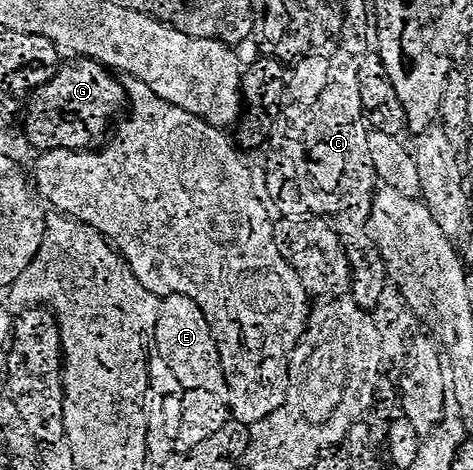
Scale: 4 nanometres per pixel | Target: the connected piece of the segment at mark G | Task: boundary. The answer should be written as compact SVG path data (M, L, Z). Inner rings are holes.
M78 56L67 61L60 65L57 76L53 76L49 84L30 91L26 95L27 102L25 98L25 133L29 144L39 152L90 150L98 147L108 137L113 123L128 105L122 81L106 66L94 62L92 58ZM119 113L121 114L118 116Z

